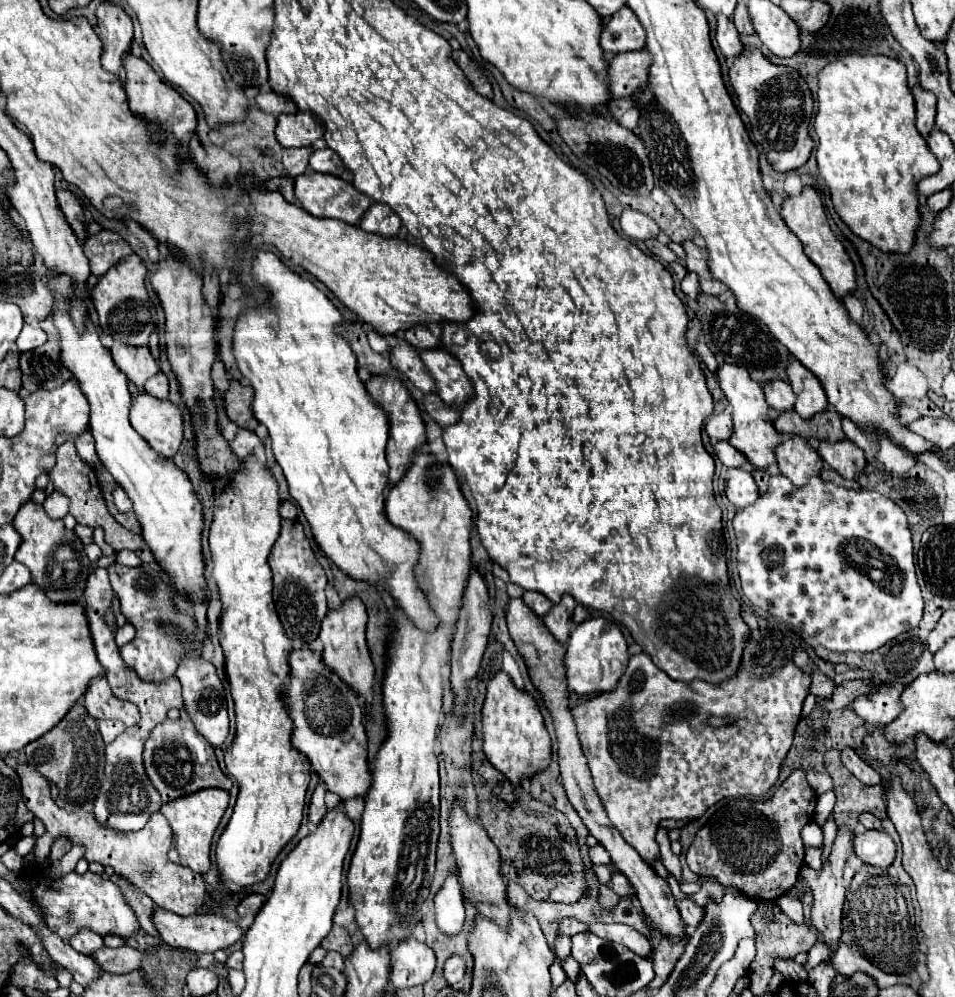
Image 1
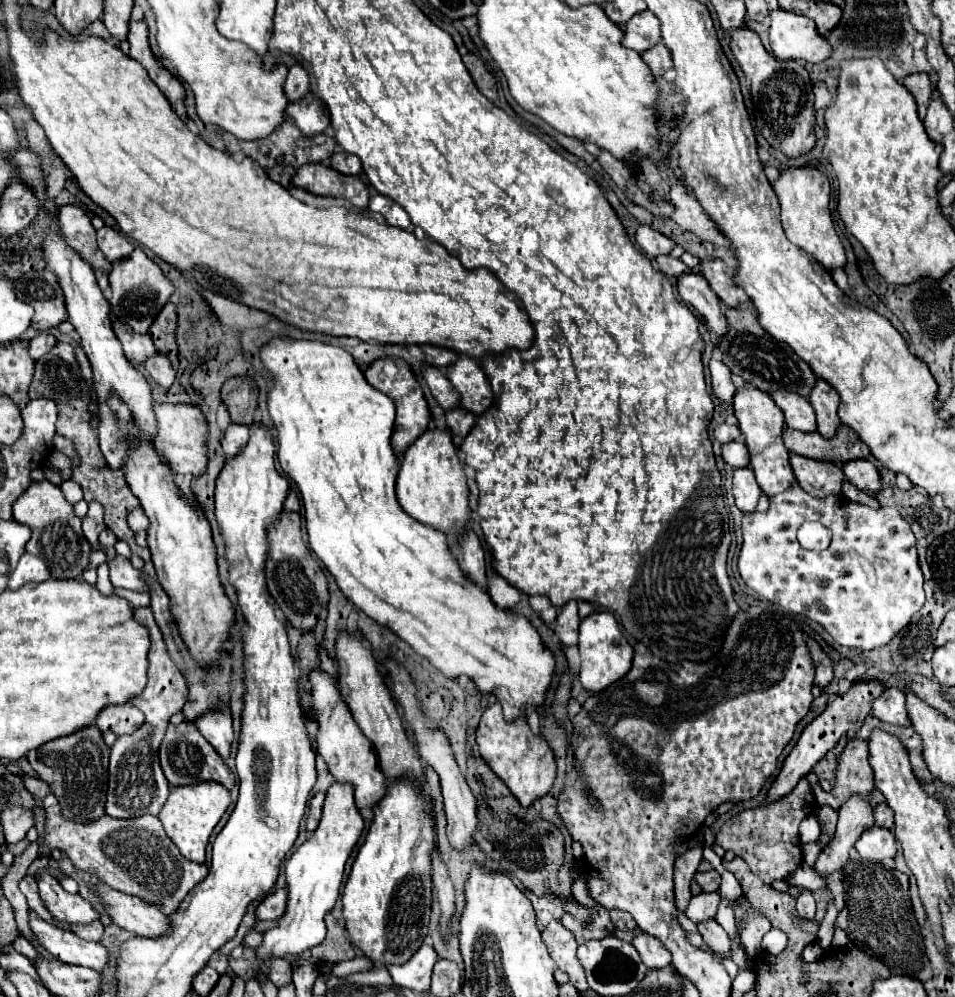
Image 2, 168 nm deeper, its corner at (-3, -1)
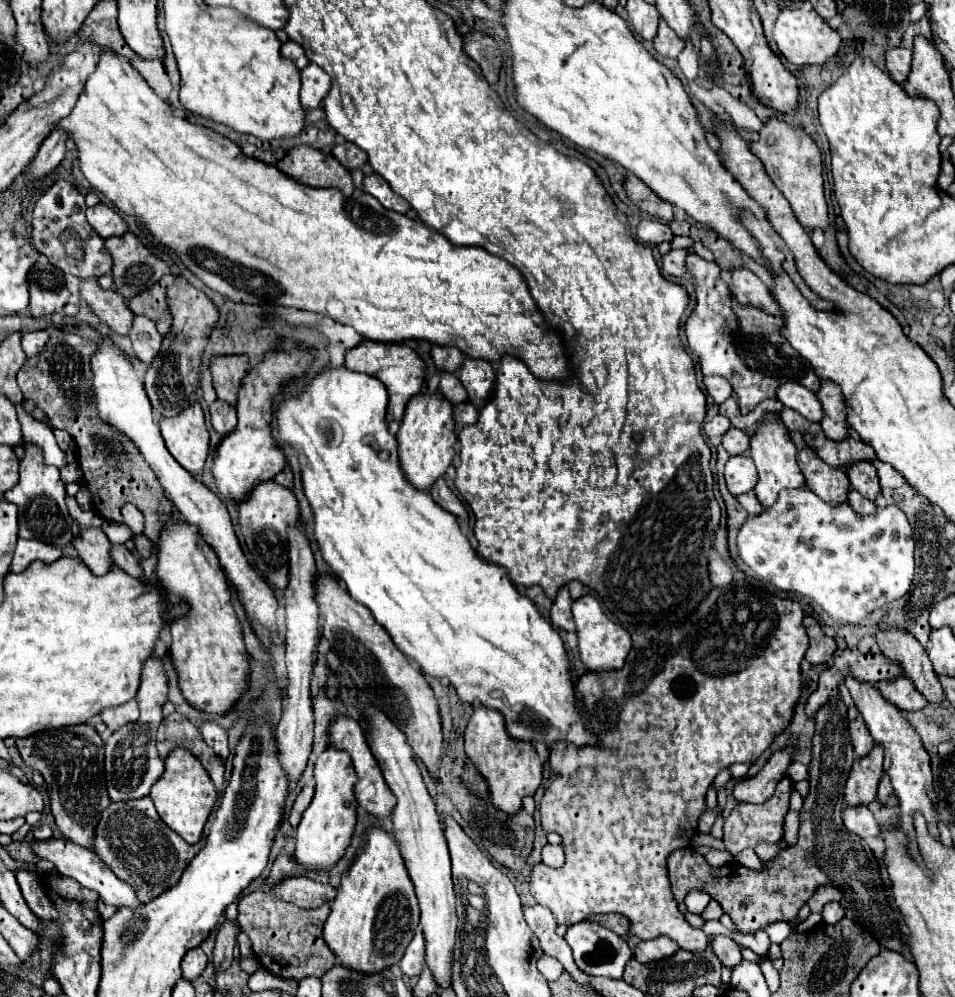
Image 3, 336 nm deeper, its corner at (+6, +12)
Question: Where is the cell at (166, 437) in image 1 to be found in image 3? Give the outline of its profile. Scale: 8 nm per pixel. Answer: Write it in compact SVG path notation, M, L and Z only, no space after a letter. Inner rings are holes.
M193 401L183 413L161 417L159 425L165 445L177 463L189 473L201 473L209 451L209 433L201 405Z

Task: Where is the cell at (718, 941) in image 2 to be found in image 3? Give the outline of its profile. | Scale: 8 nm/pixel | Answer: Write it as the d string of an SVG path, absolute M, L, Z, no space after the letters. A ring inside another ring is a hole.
M713 935L711 949L719 957L719 961L727 967L735 967L743 959L741 951L739 951L741 947L731 937L725 937L725 935Z

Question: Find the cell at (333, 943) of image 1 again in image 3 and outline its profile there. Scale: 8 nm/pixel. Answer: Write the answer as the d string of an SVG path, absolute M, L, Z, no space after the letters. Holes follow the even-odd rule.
M259 889L241 897L237 909L239 927L249 935L255 957L267 971L293 979L303 979L309 975L323 977L325 971L337 963L335 953L323 939L323 925L331 911L327 903L317 909L299 909L293 903L269 897L267 889Z

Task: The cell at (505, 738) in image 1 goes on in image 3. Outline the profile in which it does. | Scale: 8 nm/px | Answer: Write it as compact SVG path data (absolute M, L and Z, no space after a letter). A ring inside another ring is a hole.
M483 705L475 709L465 729L465 753L475 763L479 773L487 779L493 805L505 813L517 813L521 809L523 797L535 795L537 787L541 785L543 765L539 755L535 753L535 747L527 741L511 737L499 711L487 709Z

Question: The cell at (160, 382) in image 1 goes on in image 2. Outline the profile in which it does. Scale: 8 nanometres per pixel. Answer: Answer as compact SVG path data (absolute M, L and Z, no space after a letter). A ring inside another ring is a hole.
M158 350L156 354L152 354L152 356L146 358L144 368L146 368L146 372L150 374L150 378L152 378L154 382L158 382L162 388L170 388L170 386L172 386L174 376L176 376L176 370L172 368L170 358L168 358L166 354L162 354L160 350Z

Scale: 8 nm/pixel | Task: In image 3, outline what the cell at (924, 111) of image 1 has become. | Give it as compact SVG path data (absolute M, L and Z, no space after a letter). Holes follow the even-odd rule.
M891 49L887 55L887 69L893 77L893 81L897 81L899 85L903 85L909 77L911 71L911 61L913 61L913 51L911 49Z

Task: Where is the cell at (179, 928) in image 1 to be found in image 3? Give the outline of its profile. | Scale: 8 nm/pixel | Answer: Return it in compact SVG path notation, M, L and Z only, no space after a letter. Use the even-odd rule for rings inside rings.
M49 839L49 841L35 841L33 851L39 859L49 859L57 865L57 871L65 877L75 879L77 883L81 883L87 889L93 889L99 893L99 899L105 905L113 905L113 907L129 907L129 909L137 909L137 905L141 905L141 901L137 901L137 895L133 893L133 889L129 885L125 885L125 881L119 881L119 877L115 873L109 871L109 867L89 849L75 845L69 839Z

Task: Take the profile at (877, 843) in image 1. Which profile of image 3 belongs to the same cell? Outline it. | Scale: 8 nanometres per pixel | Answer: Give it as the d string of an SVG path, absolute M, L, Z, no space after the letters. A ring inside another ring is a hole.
M845 807L843 809L843 823L847 827L849 833L859 835L861 839L865 837L877 837L881 833L879 821L873 815L873 811L869 807Z

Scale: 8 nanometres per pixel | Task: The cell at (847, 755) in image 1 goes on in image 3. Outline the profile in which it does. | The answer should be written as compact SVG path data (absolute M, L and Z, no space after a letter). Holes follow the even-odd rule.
M849 707L849 733L851 733L851 745L857 753L857 757L865 757L875 747L873 739L869 737L869 731L855 707Z

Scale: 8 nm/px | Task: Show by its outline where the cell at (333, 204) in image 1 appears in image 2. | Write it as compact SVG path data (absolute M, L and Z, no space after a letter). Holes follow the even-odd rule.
M306 164L292 176L292 186L308 190L318 196L346 198L358 208L368 208L370 192L358 176L346 176L324 164Z

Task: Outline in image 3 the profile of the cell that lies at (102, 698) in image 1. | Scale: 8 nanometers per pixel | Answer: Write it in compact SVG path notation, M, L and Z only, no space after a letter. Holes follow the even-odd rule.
M131 699L131 701L127 701L125 705L119 705L119 707L107 707L107 709L103 709L103 711L99 713L99 717L101 717L101 721L103 721L111 731L115 731L115 729L119 729L119 727L125 725L125 723L137 721L137 717L139 717L137 701Z

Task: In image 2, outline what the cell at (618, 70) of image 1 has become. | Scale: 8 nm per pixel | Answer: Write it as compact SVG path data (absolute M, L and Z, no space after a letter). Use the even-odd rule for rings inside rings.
M658 42L654 48L646 50L642 54L642 60L650 66L652 74L656 78L660 78L666 70L672 70L674 64L672 64L672 56L670 56L670 50L664 46L664 42Z

